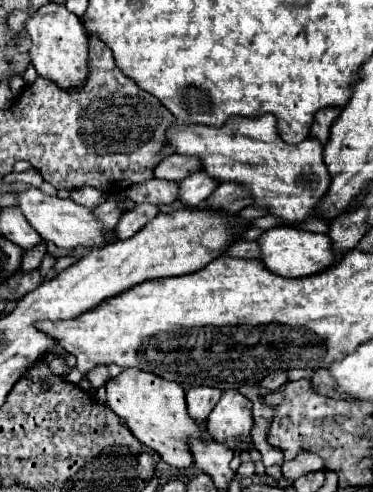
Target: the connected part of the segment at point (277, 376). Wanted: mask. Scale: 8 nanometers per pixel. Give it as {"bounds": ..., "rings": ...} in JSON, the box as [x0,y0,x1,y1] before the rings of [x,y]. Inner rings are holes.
{"bounds":[260,372,288,392],"rings":[[[274,372],[274,374],[266,376],[266,378],[260,382],[260,386],[266,388],[266,390],[270,390],[270,392],[276,392],[276,390],[280,390],[286,382],[288,382],[288,378],[286,378],[284,372]]]}

